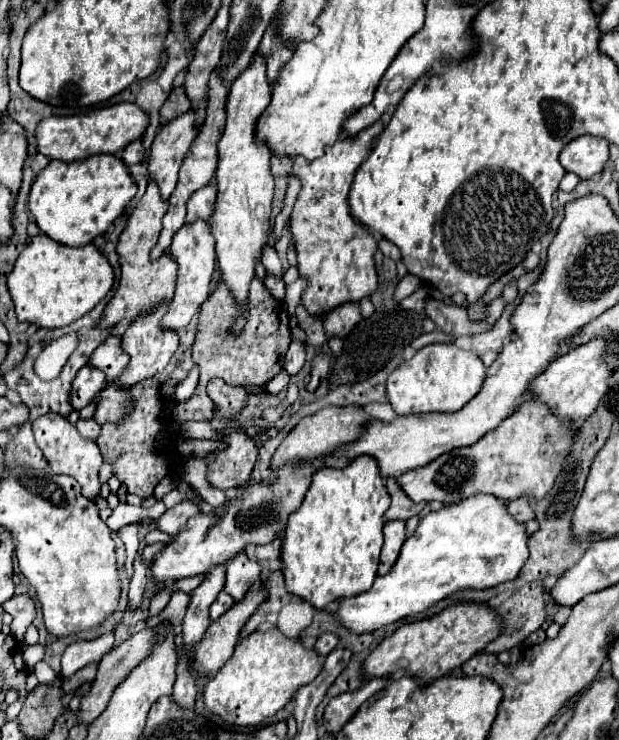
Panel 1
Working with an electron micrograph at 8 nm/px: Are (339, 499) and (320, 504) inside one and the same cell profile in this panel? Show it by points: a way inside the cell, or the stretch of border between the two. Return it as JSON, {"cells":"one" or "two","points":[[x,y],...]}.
{"cells":"one","points":[[329,504]]}

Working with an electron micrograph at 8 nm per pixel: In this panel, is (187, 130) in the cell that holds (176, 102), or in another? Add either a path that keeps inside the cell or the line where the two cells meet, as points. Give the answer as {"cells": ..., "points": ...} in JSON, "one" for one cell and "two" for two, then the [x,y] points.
{"cells":"two","points":[[163,121],[169,122],[175,120],[177,117],[180,117],[183,113],[186,113],[187,111],[189,111],[189,109],[192,108]]}

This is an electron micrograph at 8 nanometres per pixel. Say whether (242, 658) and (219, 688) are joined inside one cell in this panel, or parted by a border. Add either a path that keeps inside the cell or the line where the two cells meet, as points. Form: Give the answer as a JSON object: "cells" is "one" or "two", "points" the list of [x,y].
{"cells":"one","points":[[228,673]]}

